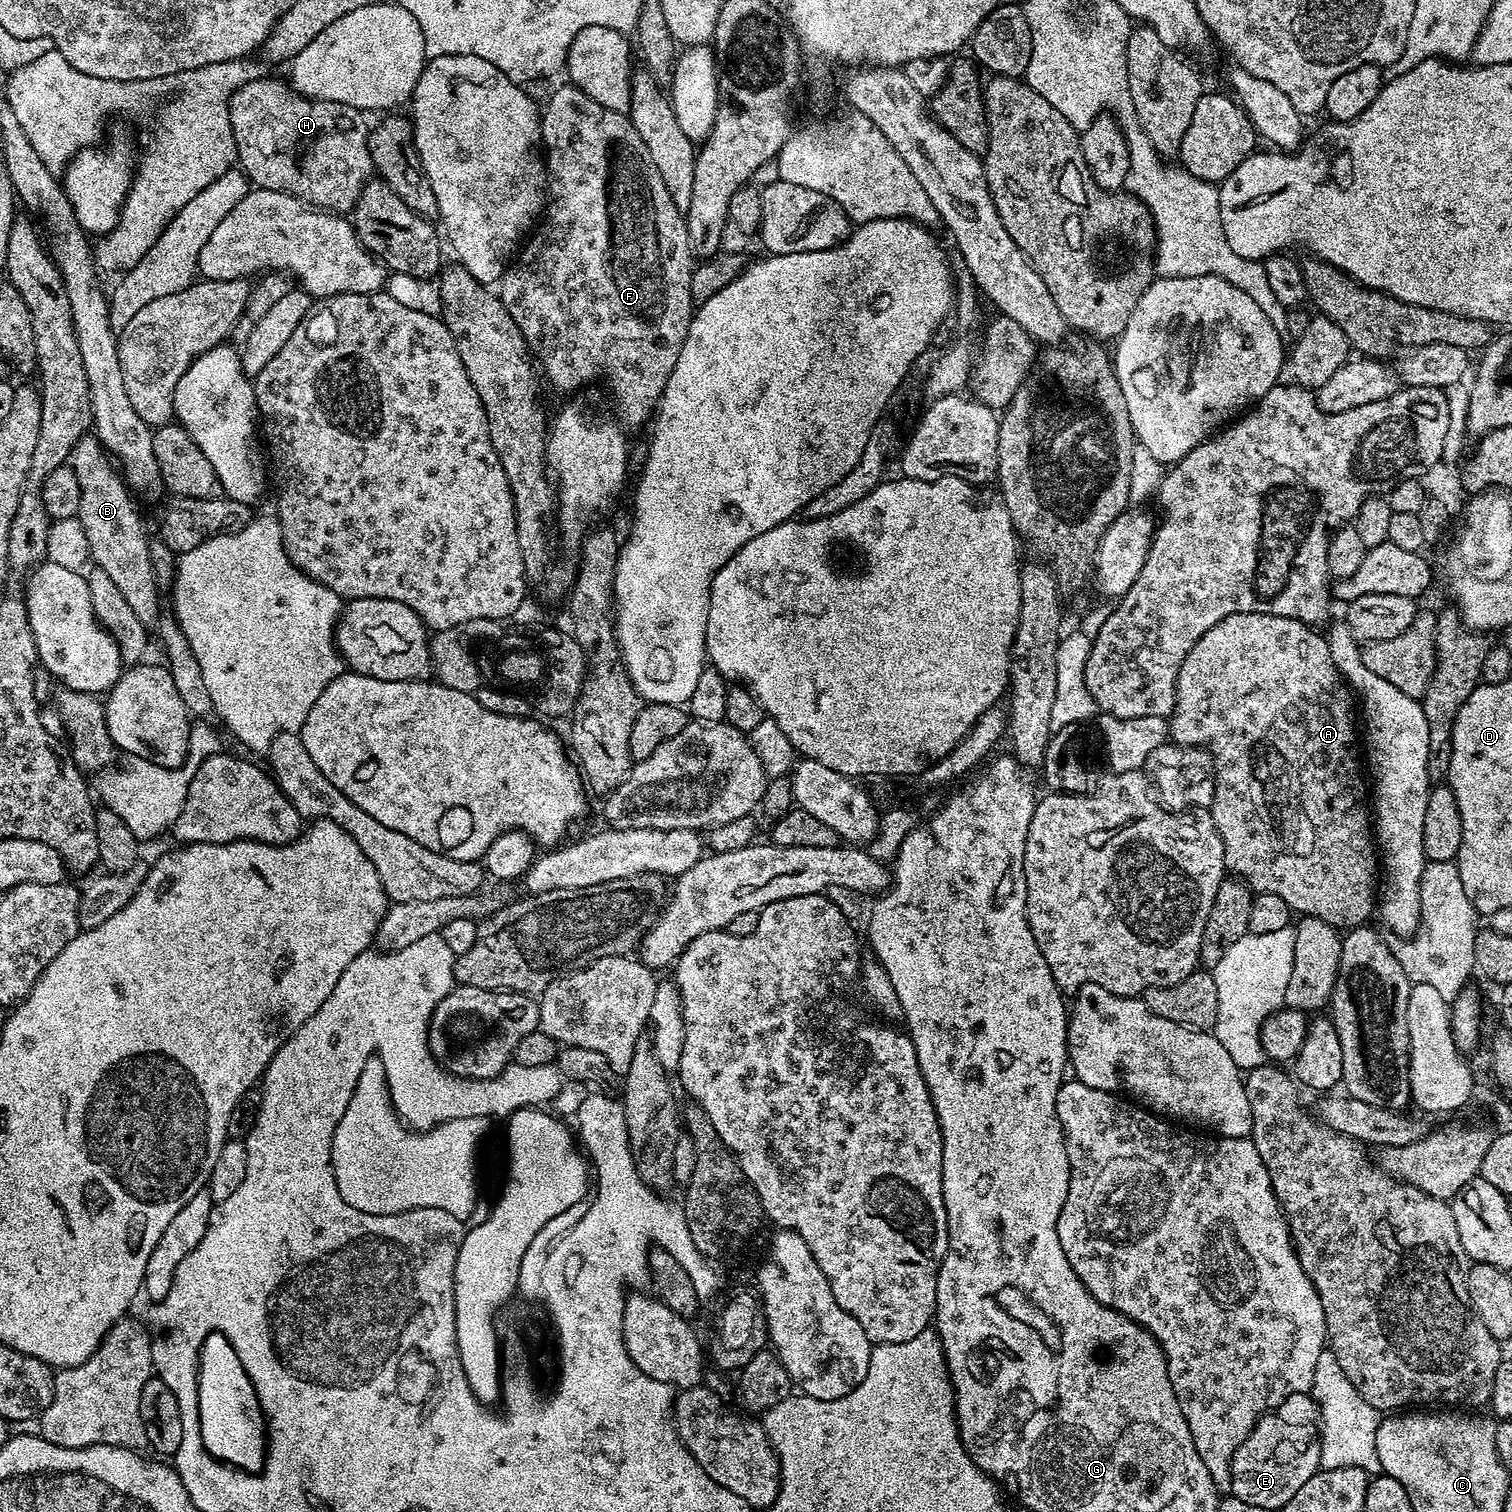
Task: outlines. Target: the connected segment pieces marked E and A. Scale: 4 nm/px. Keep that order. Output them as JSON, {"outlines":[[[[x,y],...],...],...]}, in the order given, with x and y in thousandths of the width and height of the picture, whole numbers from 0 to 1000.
{"outlines":[[[[866,921],[853,922],[851,927],[848,927],[827,946],[824,954],[819,956],[815,965],[815,986],[814,989],[821,993],[827,993],[827,996],[835,996],[837,999],[845,999],[869,978],[869,975],[874,973],[873,970],[873,933]]],[[[819,405],[819,406],[813,406],[813,409],[808,409],[808,411],[806,411],[806,414],[800,414],[800,417],[798,417],[798,419],[795,419],[795,422],[792,422],[792,425],[790,425],[790,430],[787,430],[787,433],[784,433],[784,438],[782,438],[782,443],[779,443],[778,466],[772,476],[772,483],[774,489],[778,493],[797,495],[800,501],[801,505],[803,506],[803,511],[804,508],[804,519],[802,518],[801,519],[802,530],[800,536],[802,538],[802,543],[806,549],[806,552],[808,556],[808,560],[810,560],[810,575],[817,581],[823,583],[828,588],[829,591],[837,590],[837,591],[845,591],[845,594],[848,594],[848,597],[851,597],[851,599],[853,599],[855,604],[859,604],[860,606],[874,607],[876,610],[882,611],[885,615],[894,615],[900,613],[904,609],[902,608],[907,603],[908,605],[909,599],[911,595],[911,562],[909,558],[909,542],[906,539],[905,530],[903,528],[903,511],[901,507],[900,503],[899,505],[897,503],[897,495],[898,497],[898,474],[896,470],[896,458],[890,452],[889,448],[886,446],[885,440],[882,440],[882,435],[880,435],[878,423],[874,419],[872,421],[870,418],[872,417],[868,413],[862,413],[860,410],[851,409],[850,407],[843,407],[843,406],[835,406],[834,405]]]]}

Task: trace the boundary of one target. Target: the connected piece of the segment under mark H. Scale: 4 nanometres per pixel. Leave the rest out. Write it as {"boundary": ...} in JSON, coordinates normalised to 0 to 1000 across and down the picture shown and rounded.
{"boundary":[[[173,52],[163,54],[155,62],[152,65],[151,72],[152,73],[152,86],[155,89],[155,97],[156,97],[156,104],[158,110],[162,116],[169,124],[175,124],[176,126],[184,126],[188,127],[192,130],[196,130],[198,132],[202,135],[212,138],[215,140],[222,140],[223,142],[230,142],[235,138],[241,122],[247,118],[247,112],[246,110],[246,105],[245,104],[245,97],[243,96],[243,88],[245,82],[243,82],[241,75],[234,70],[229,70],[226,67],[218,67],[218,66],[206,66],[204,63],[199,63],[198,61],[193,60],[190,55],[188,56],[185,53],[177,53],[178,52]]]}

